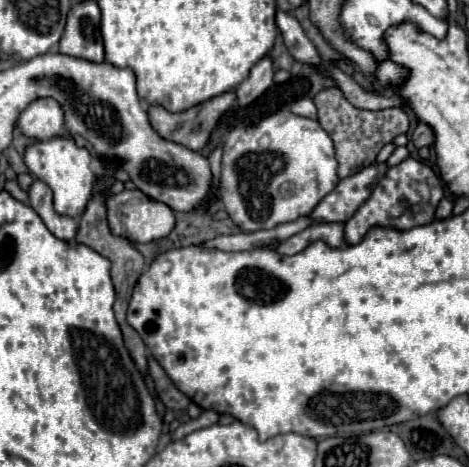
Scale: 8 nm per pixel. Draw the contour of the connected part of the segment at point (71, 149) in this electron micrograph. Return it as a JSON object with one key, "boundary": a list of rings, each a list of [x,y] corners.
{"boundary":[[[52,137],[48,141],[36,141],[24,151],[24,163],[40,181],[50,185],[54,191],[54,209],[60,215],[78,217],[84,213],[84,207],[92,195],[94,173],[90,169],[90,153],[86,147],[78,147],[72,137]]]}

